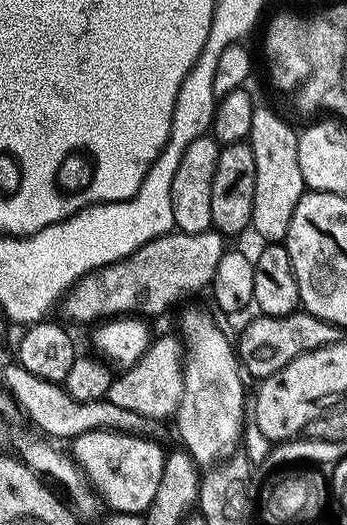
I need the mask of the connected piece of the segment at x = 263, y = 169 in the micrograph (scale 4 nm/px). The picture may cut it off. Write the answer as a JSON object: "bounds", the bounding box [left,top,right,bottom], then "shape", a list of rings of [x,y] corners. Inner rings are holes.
{"bounds":[249,108,308,243],"shape":[[[256,108],[253,115],[253,131],[249,138],[253,155],[257,155],[257,199],[253,203],[253,233],[263,243],[283,243],[289,235],[297,203],[301,203],[304,193],[308,192],[305,179],[301,175],[301,155],[299,154],[299,133],[283,117],[278,117],[271,109]]]}

